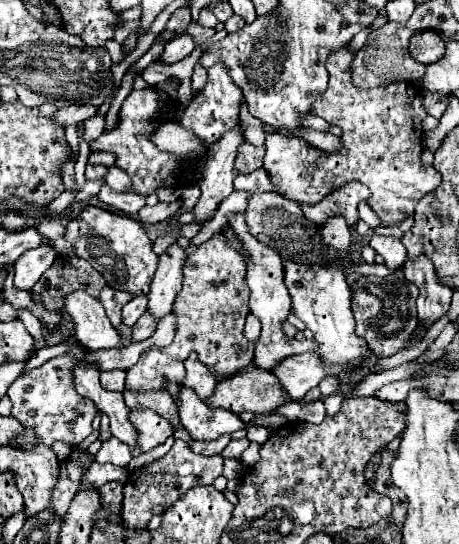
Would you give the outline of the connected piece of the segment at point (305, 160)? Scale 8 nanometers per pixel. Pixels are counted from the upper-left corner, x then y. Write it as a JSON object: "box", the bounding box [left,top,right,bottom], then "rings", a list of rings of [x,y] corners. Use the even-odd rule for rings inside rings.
{"box":[263,48,441,226],"rings":[[[345,48],[329,56],[329,88],[311,109],[312,114],[343,128],[343,150],[339,154],[327,154],[303,138],[271,132],[265,138],[267,154],[263,168],[269,172],[275,192],[309,204],[319,202],[351,180],[359,180],[371,190],[371,204],[381,224],[395,226],[413,216],[417,202],[441,184],[441,174],[433,166],[421,164],[421,122],[427,114],[421,106],[421,90],[413,82],[393,82],[387,88],[357,90],[351,84],[349,72],[353,56],[355,54]]]}

